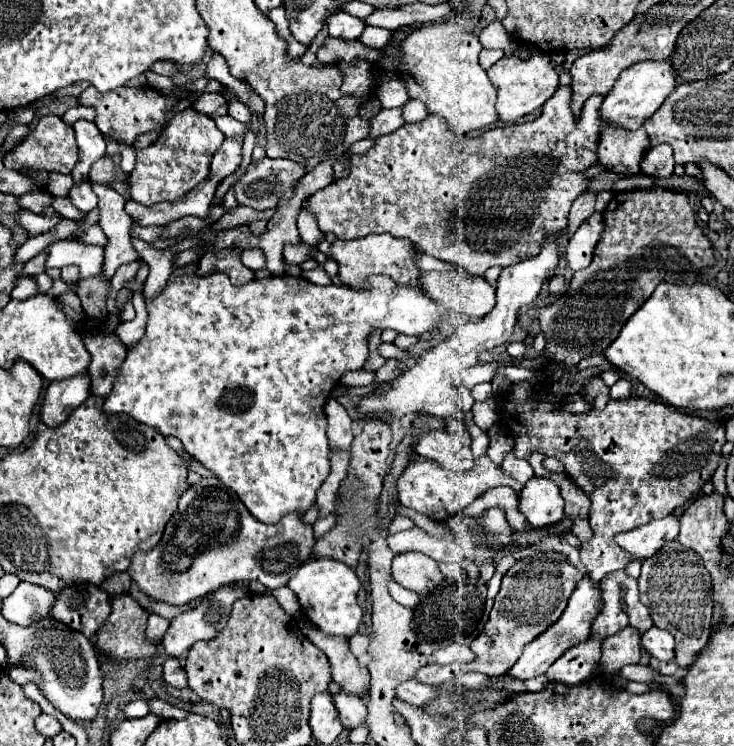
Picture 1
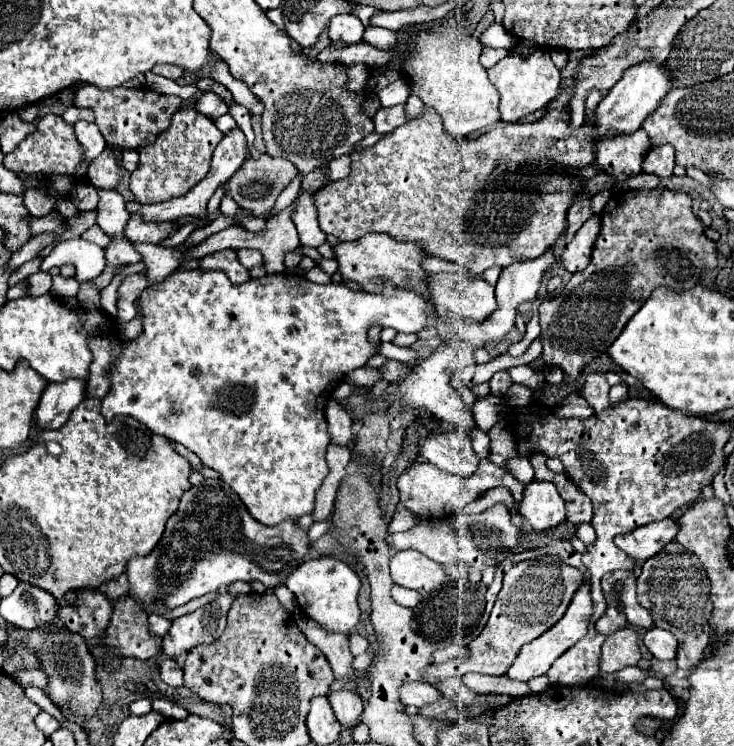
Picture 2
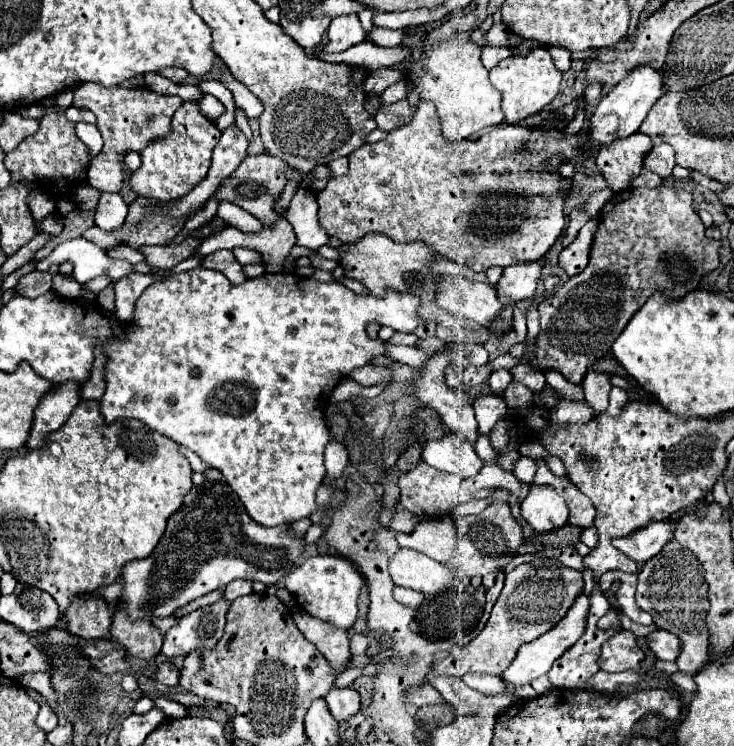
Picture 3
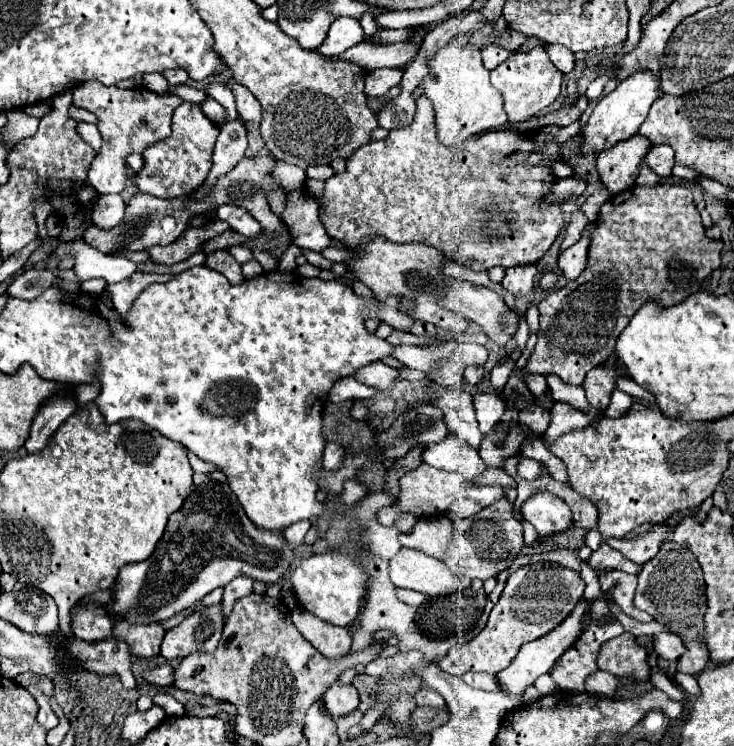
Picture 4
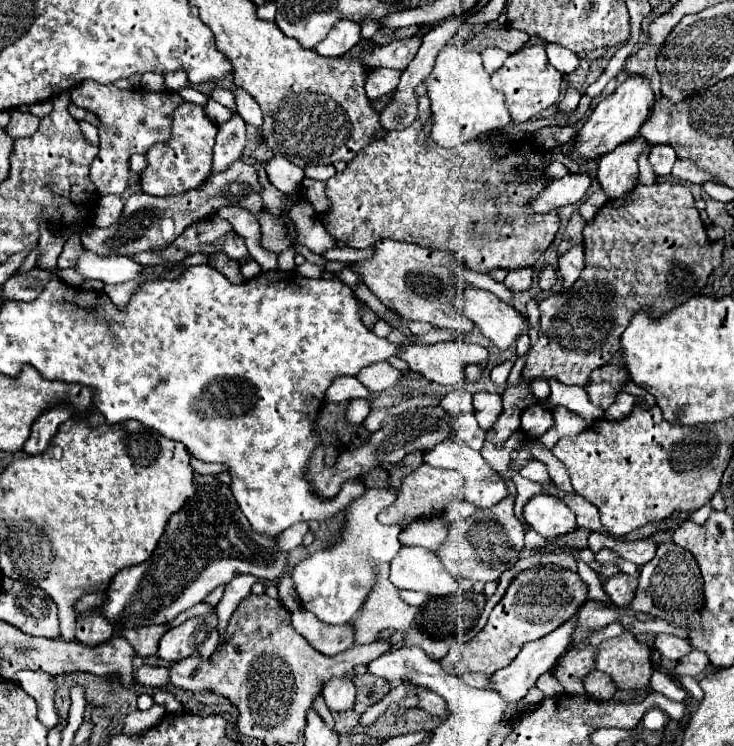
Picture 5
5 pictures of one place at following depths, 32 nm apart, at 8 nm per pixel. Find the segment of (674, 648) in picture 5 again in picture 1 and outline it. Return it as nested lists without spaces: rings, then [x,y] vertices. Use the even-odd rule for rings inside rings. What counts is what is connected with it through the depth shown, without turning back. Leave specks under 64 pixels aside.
[[[656,626],[642,634],[642,646],[656,660],[672,660],[674,658],[674,638],[670,632],[664,632]]]

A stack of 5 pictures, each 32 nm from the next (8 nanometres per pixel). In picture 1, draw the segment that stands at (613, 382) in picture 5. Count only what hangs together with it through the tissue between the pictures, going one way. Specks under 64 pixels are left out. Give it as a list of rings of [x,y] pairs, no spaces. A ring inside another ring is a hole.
[[[592,378],[592,382],[588,384],[586,400],[588,400],[594,408],[604,408],[604,404],[610,400],[608,388],[606,388],[606,384],[602,382],[602,378]]]

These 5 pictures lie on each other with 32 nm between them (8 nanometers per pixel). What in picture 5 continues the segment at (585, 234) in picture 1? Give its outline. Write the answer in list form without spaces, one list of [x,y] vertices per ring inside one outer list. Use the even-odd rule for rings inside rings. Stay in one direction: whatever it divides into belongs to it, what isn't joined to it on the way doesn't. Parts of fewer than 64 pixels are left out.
[[[584,242],[576,244],[574,248],[570,248],[564,256],[560,256],[558,260],[558,270],[560,270],[560,276],[564,278],[564,284],[562,284],[562,290],[568,288],[568,284],[574,284],[584,268]]]

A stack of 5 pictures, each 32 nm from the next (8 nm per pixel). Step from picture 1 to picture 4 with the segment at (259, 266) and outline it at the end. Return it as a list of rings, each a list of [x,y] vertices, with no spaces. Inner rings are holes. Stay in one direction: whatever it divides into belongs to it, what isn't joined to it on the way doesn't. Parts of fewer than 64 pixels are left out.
[[[232,246],[232,248],[230,248],[230,254],[232,254],[240,264],[246,264],[246,262],[254,260],[252,250],[250,250],[250,248],[246,248],[246,246]]]

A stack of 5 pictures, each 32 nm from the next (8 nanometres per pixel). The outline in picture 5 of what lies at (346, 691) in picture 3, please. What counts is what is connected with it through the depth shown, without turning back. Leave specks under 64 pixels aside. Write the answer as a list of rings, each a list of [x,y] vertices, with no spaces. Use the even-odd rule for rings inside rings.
[[[344,676],[330,680],[324,686],[322,696],[324,696],[330,712],[346,712],[346,710],[352,710],[356,704],[356,688],[354,688],[352,680],[346,680]]]

